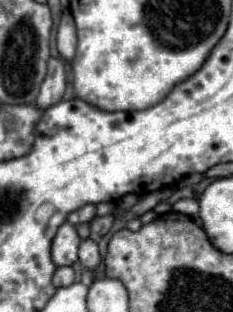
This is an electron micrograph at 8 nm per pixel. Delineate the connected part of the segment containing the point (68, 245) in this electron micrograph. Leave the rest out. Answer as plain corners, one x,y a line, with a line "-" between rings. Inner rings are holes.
62,223
54,241
52,241
52,261
58,267
64,265
74,265
78,261
78,245
80,245
80,235
72,223

